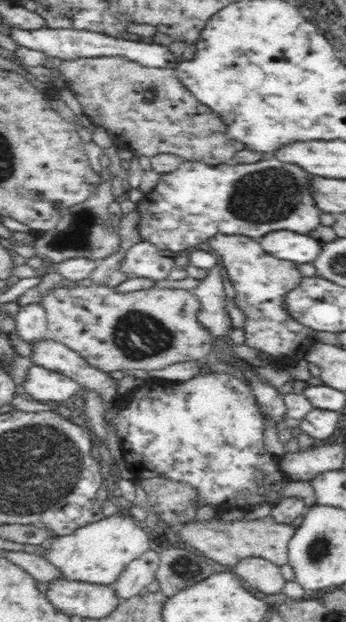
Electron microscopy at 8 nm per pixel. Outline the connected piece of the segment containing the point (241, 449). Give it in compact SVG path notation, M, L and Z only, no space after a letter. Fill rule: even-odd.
M201 373L183 383L163 383L159 379L145 381L143 387L135 389L139 395L131 395L127 403L119 399L111 421L115 423L117 437L121 441L121 451L125 465L135 473L137 481L165 477L173 481L189 483L197 489L201 505L215 505L225 509L249 511L259 505L283 503L281 489L289 483L277 465L277 457L265 451L265 415L257 405L253 389L241 379L229 373Z

